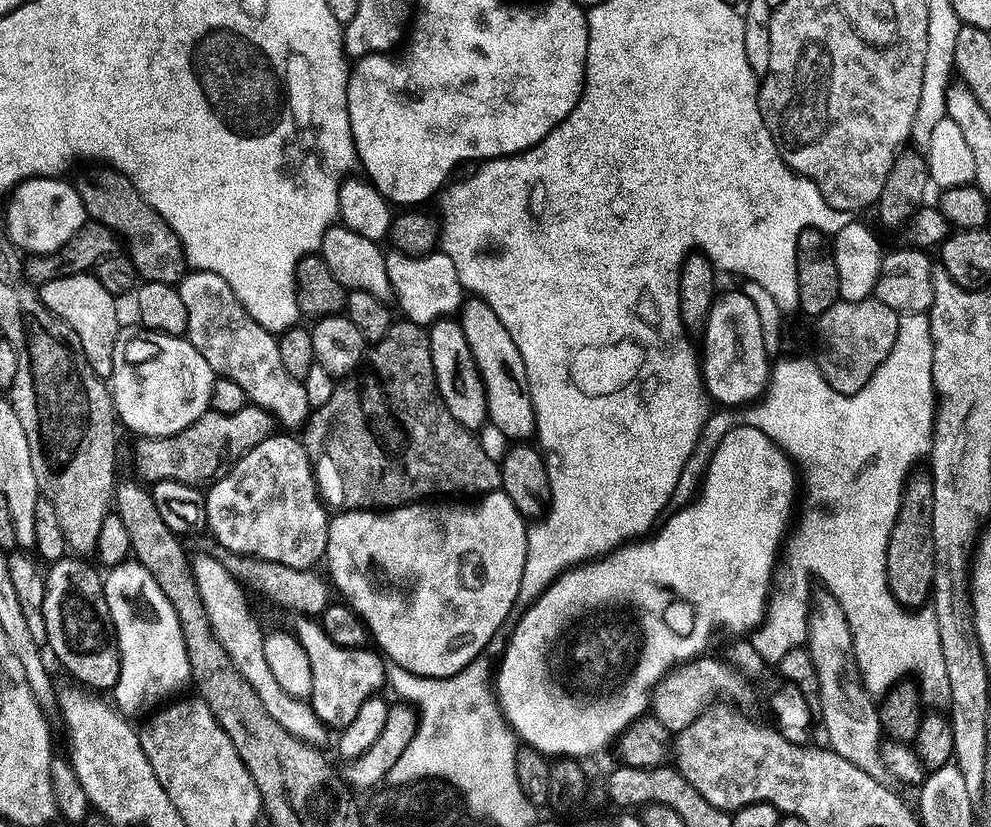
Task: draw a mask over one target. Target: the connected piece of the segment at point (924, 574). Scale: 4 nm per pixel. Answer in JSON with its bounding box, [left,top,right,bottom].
[888,475,936,610]

